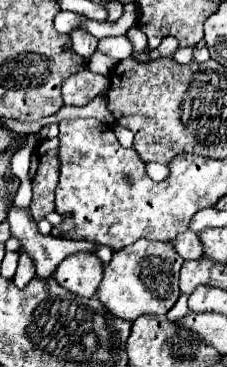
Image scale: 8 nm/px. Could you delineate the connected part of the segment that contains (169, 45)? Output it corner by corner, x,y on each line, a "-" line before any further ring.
167,36
167,38
151,52
151,56
153,56
153,58
173,58
175,50
177,50
177,40
175,40
173,36

